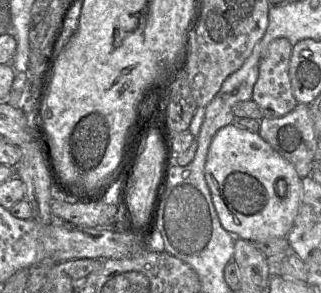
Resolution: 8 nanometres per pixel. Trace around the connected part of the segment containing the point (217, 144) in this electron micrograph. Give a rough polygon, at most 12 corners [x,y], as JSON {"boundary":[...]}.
{"boundary":[[235,123],[204,175],[219,220],[247,241],[287,237],[302,178]]}

